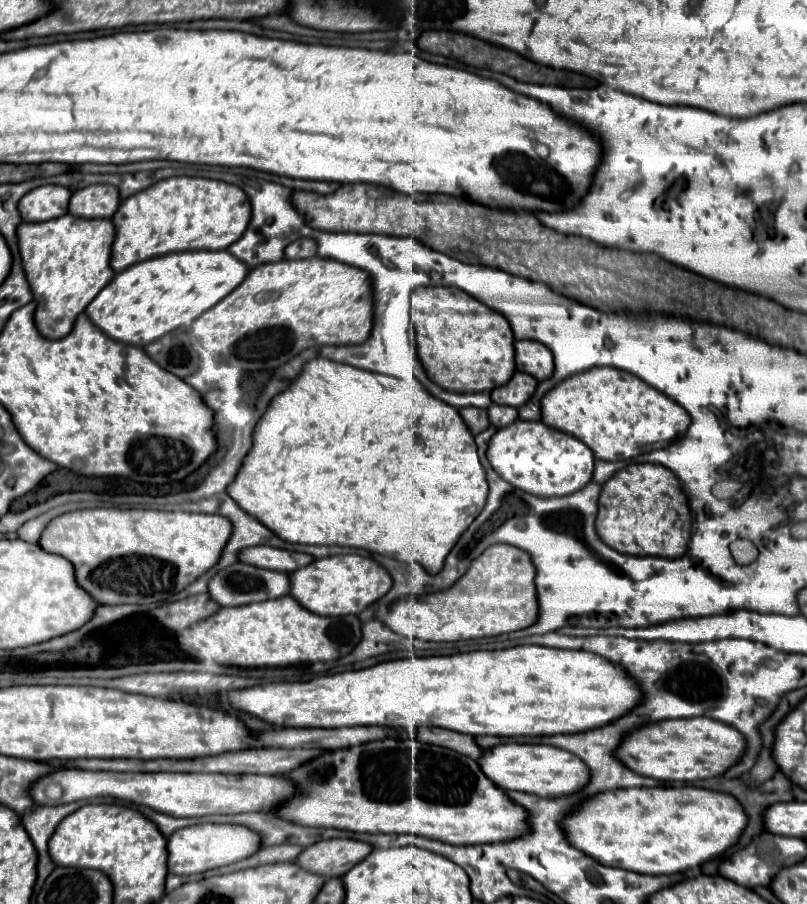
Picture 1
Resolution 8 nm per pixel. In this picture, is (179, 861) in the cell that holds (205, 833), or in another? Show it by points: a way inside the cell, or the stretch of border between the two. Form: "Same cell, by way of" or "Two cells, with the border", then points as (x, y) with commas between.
Same cell, by way of (200, 854)

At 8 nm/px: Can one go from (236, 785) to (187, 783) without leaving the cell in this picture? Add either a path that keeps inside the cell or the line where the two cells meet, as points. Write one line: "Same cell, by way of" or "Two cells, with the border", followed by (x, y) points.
Same cell, by way of (212, 777)

